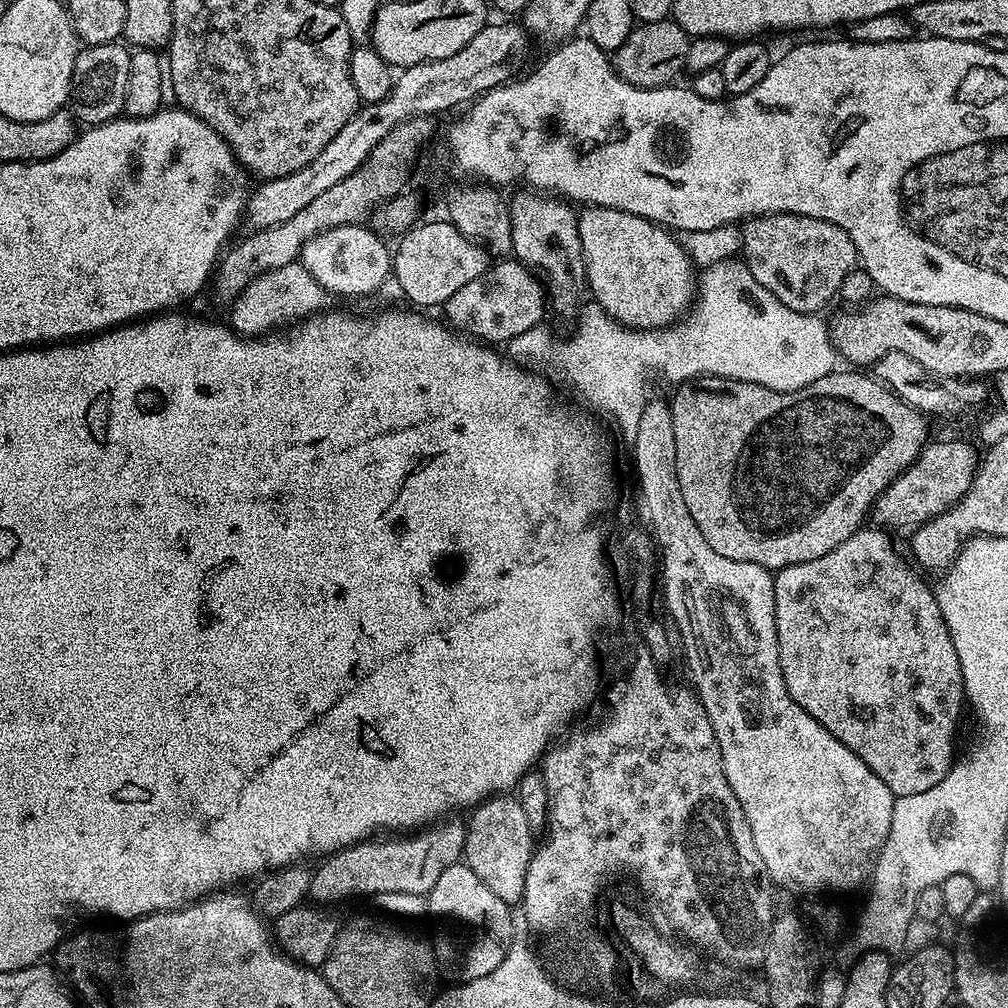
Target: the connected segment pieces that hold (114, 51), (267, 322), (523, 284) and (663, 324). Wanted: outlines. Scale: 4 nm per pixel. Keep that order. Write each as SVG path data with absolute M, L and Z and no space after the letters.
M120 42L90 44L77 51L72 75L70 111L81 125L105 124L107 120L115 120L124 112L126 78L130 78L131 57L132 52Z
M299 262L287 264L278 270L270 270L258 278L254 278L254 282L250 282L250 286L246 286L246 290L242 290L242 294L230 305L230 311L232 311L230 324L235 331L245 337L256 338L261 334L271 333L268 331L278 327L279 324L289 323L288 325L291 325L293 322L303 321L305 318L319 313L316 311L323 306L324 299L326 299L325 290L312 277L310 270L306 270Z
M515 258L493 263L474 282L466 282L458 294L442 306L447 327L488 346L504 346L508 341L537 327L546 312L546 292L532 269Z
M588 206L578 219L587 291L592 291L591 299L615 323L629 330L664 330L689 311L698 291L698 272L681 241L669 229L617 208Z

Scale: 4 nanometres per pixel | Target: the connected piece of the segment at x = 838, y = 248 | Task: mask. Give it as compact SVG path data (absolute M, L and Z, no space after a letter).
M780 212L776 216L749 219L742 228L743 263L759 284L766 286L778 302L809 314L819 313L833 299L837 299L846 274L857 267L858 257L850 234L836 224L809 216L791 216Z

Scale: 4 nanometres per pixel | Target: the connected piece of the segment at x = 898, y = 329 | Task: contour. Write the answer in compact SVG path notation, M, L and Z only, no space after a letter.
M884 296L873 299L859 310L848 310L845 316L831 321L830 331L837 353L852 363L849 365L872 366L887 353L900 352L920 362L933 375L962 378L962 370L966 370L966 342L972 338L970 330L988 324L994 324L994 319L974 311L910 304Z

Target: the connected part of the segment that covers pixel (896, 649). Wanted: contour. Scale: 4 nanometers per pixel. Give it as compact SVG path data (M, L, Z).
M879 526L860 528L850 534L842 546L834 546L830 554L779 569L772 585L778 658L786 690L790 698L794 698L794 702L798 702L798 706L802 706L802 710L806 710L806 714L810 714L810 718L817 720L826 730L830 730L830 726L826 726L826 722L819 717L830 714L816 714L812 708L828 712L828 702L822 704L824 692L828 694L830 686L832 698L836 692L834 686L838 678L834 676L838 672L834 670L832 660L842 660L842 656L832 656L832 650L836 642L836 628L842 626L840 618L844 614L878 616L878 628L884 632L884 744L851 744L848 748L854 750L854 754L858 754L858 758L862 758L862 762L866 762L866 766L870 766L870 770L878 774L886 786L890 786L894 795L905 796L922 794L922 790L938 786L938 782L942 782L954 766L957 759L956 727L960 724L960 711L966 707L966 697L958 650L954 650L952 635L936 601L936 593L931 587L928 589L927 582L919 576L921 573L892 549L892 540L888 536L891 535Z

